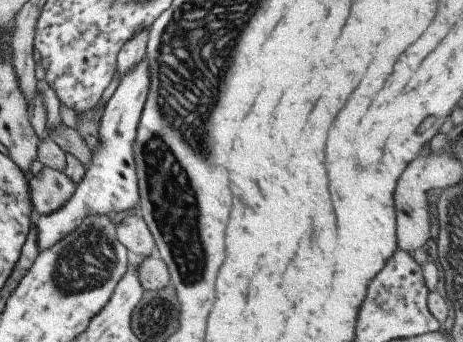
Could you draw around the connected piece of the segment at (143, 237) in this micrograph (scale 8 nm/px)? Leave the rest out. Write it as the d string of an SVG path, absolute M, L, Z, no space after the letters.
M140 213L124 218L116 229L116 237L134 255L147 257L157 252L154 237Z

